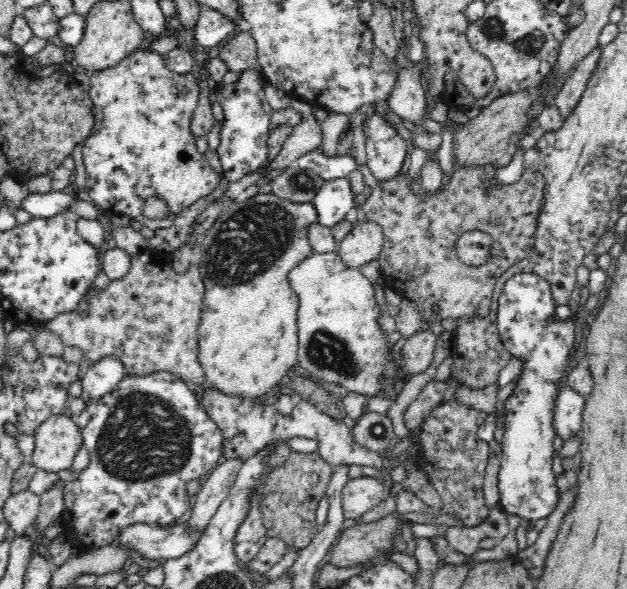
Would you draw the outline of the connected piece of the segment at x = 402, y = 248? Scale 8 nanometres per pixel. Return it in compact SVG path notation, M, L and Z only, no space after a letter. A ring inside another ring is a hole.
M492 165L466 169L455 167L450 186L444 192L438 190L436 194L420 196L415 196L409 190L411 178L407 174L399 174L385 181L378 180L370 197L357 211L358 221L371 220L382 227L384 238L378 260L385 283L403 299L411 300L425 322L441 322L447 317L486 316L494 305L494 289L499 277L518 261L525 259L532 248L538 211L543 201L543 176L525 169L519 181L505 186L491 176L496 168ZM487 180L493 181L491 189L484 189L484 181ZM473 230L481 230L493 236L491 259L481 267L469 267L456 256L456 239L462 233Z

